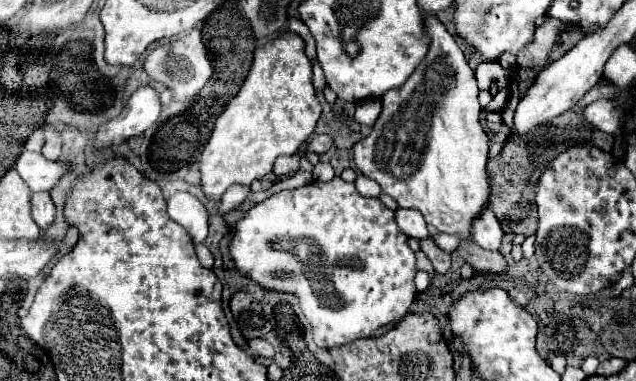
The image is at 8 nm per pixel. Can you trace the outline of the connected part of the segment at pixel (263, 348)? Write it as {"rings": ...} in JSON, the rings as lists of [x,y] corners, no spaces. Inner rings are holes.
{"rings":[[[250,339],[248,345],[250,345],[250,349],[252,349],[254,353],[258,353],[258,355],[262,355],[262,357],[274,359],[274,355],[276,355],[274,347],[272,347],[268,341],[264,341],[264,339]]]}

